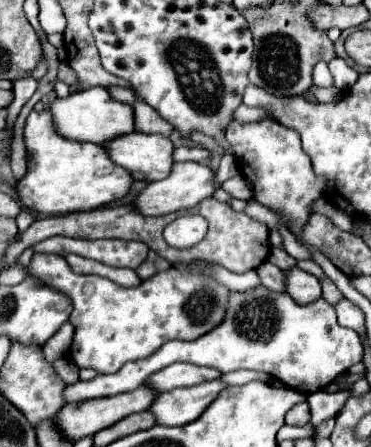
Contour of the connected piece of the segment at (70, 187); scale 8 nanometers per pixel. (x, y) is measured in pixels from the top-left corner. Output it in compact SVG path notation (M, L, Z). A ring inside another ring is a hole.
M32 111L26 119L24 141L34 169L18 183L20 201L38 213L44 215L62 215L74 211L90 211L112 201L120 201L128 195L132 185L132 175L110 161L106 149L96 143L80 143L60 137L54 129L50 111Z

